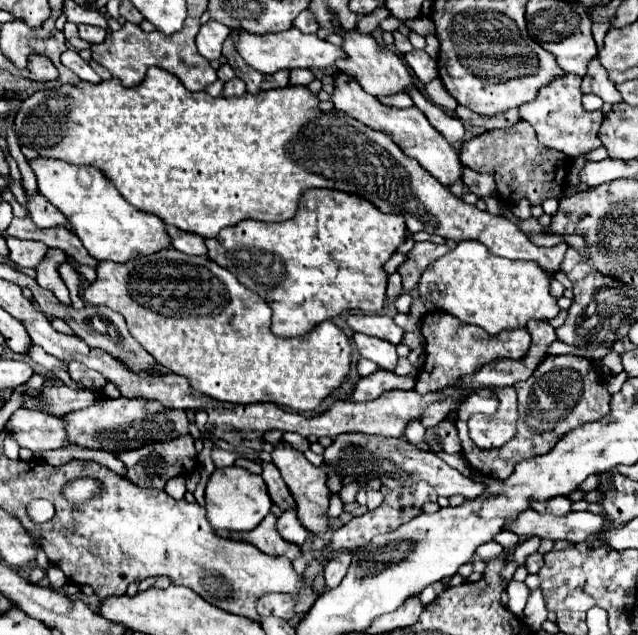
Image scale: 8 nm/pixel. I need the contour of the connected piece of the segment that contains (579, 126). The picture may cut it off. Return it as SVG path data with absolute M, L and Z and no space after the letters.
M578 75L556 77L554 81L550 81L548 85L544 85L538 91L538 95L532 103L524 103L518 107L520 117L534 127L538 141L550 149L566 153L568 157L586 155L602 145L598 139L598 127L600 127L604 115L602 115L602 111L586 111L582 107L580 83L582 83L582 77L578 77Z

